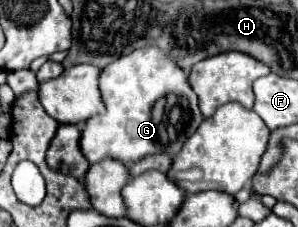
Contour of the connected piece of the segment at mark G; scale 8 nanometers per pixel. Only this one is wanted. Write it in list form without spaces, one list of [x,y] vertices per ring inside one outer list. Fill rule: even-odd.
[[[157,47],[137,49],[103,67],[99,87],[105,113],[85,121],[79,141],[81,153],[89,163],[109,157],[123,165],[133,165],[141,157],[153,153],[167,153],[173,157],[203,121],[197,107],[197,95],[191,91],[187,75]]]

